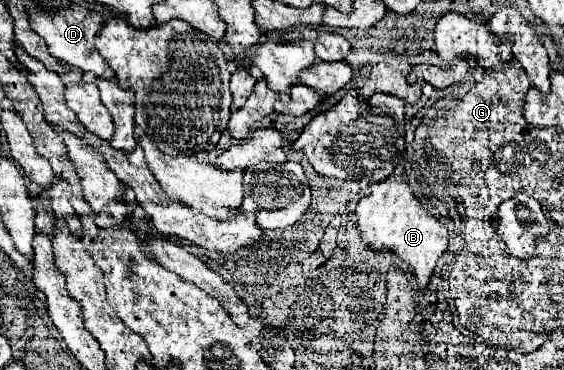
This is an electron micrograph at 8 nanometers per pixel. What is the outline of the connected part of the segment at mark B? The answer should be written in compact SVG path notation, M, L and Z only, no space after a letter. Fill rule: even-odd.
M398 167L394 173L380 183L372 183L372 195L360 199L356 207L356 229L370 243L372 251L392 251L400 261L414 273L418 285L424 289L432 277L438 257L448 249L448 231L442 223L432 217L418 199L414 199L404 169Z

